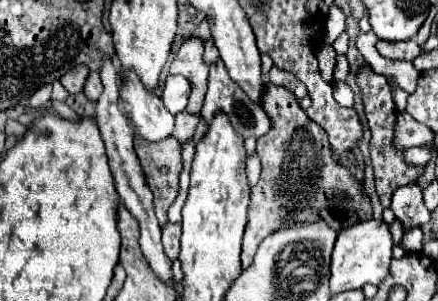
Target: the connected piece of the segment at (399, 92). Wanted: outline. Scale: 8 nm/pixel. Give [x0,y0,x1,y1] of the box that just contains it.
[387,78,409,111]

